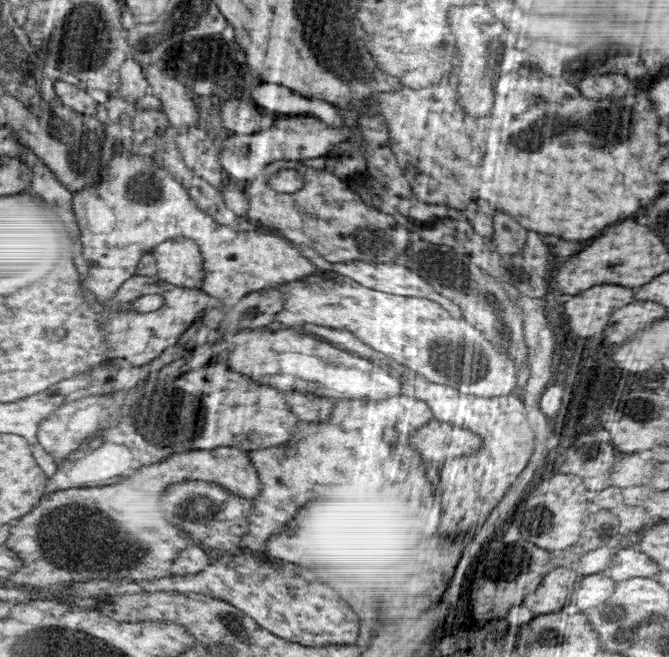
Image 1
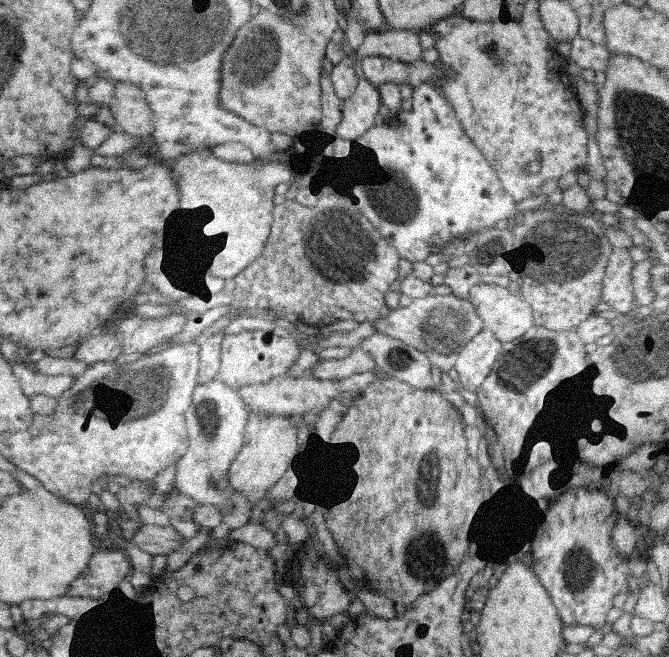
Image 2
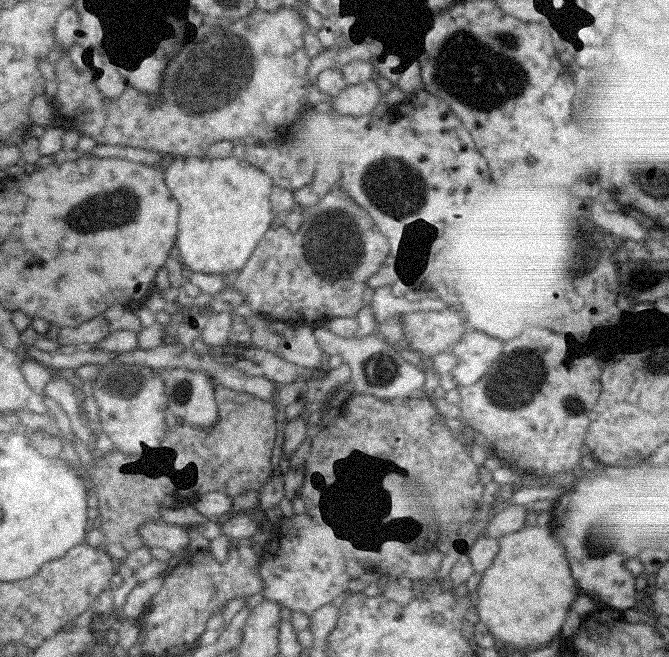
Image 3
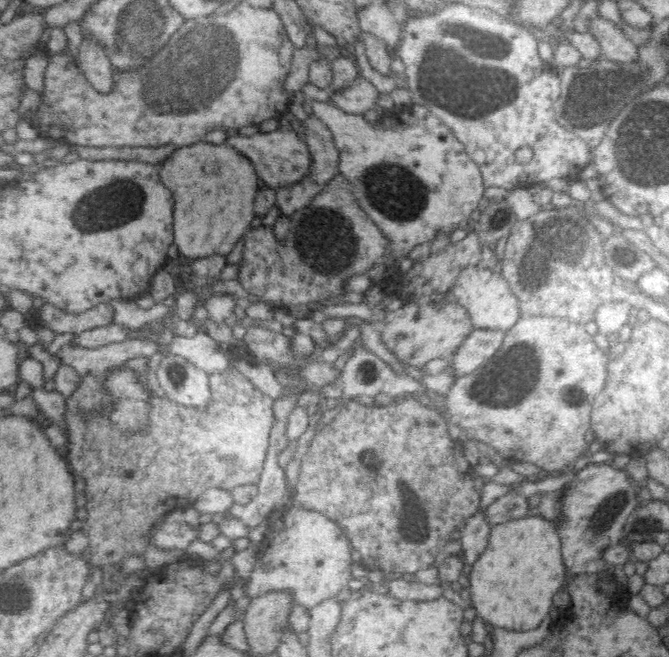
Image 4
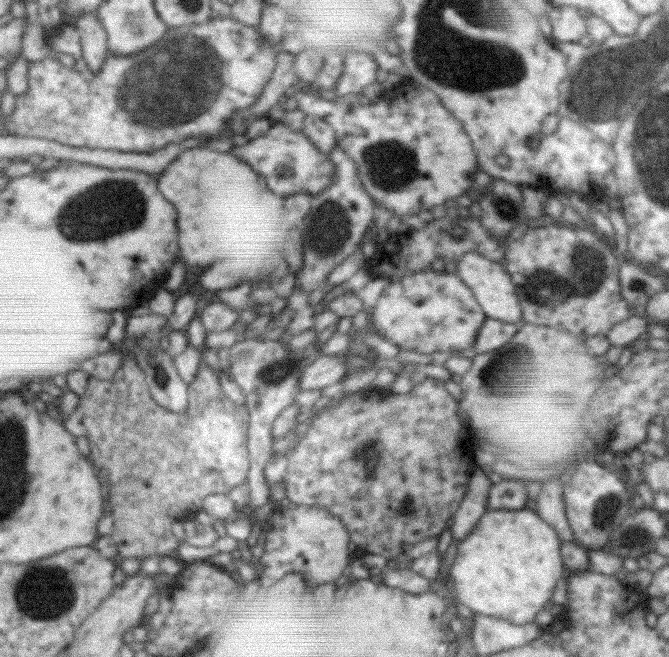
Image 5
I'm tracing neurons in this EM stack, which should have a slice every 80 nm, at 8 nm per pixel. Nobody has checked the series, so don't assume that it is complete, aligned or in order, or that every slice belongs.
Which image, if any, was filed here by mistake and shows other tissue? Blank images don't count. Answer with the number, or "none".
1

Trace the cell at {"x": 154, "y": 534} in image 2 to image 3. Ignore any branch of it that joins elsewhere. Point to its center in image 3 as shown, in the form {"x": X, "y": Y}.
{"x": 162, "y": 534}

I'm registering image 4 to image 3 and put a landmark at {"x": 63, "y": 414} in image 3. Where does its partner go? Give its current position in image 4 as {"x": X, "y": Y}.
{"x": 61, "y": 403}

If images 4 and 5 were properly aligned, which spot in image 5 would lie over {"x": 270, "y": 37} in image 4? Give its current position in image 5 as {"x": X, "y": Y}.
{"x": 257, "y": 48}

